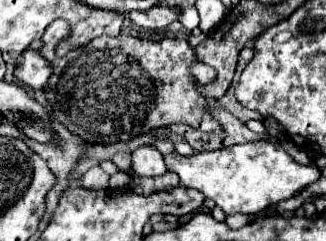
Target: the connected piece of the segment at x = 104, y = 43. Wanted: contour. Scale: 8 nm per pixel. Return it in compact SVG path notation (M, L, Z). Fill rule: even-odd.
M54 21L46 33L42 35L42 57L46 57L52 65L52 77L48 87L54 87L54 91L62 93L62 125L66 125L72 133L80 135L82 139L90 143L120 143L130 141L136 135L148 133L156 127L166 127L172 123L186 123L200 131L214 131L220 137L224 137L224 131L220 125L212 119L212 115L206 109L206 99L196 91L194 79L204 83L214 81L216 69L198 63L194 49L188 45L186 39L162 39L162 41L148 41L132 35L118 35L118 37L98 37L92 43L88 43L82 49L70 51L66 57L58 59L54 57L54 47L68 35L70 27L66 21Z

